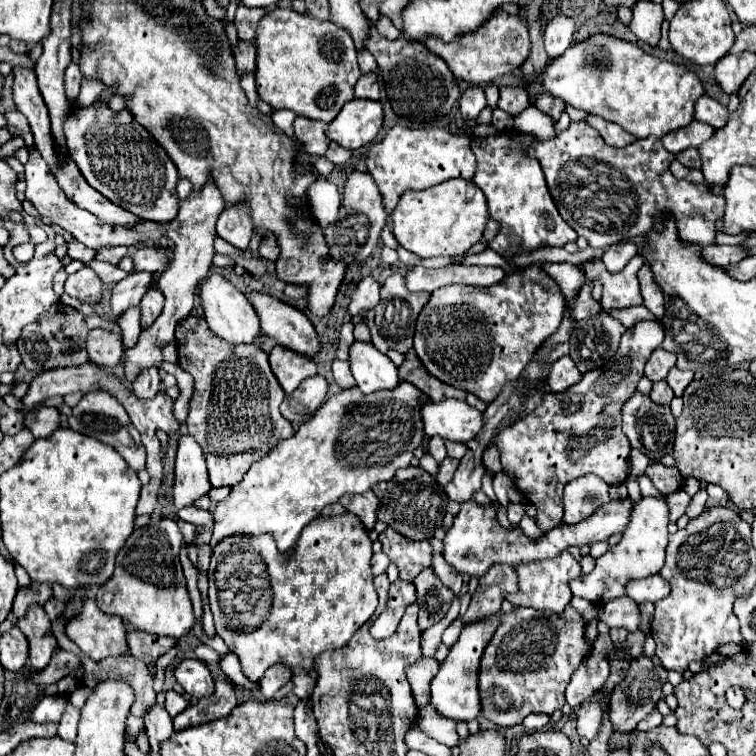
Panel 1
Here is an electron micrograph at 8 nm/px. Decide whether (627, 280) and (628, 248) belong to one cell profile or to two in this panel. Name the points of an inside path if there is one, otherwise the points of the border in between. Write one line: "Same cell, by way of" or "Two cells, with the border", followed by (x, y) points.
Two cells, with the border (600, 256), (606, 270), (609, 273), (617, 274), (619, 271), (623, 271), (629, 264), (629, 261), (638, 254)

